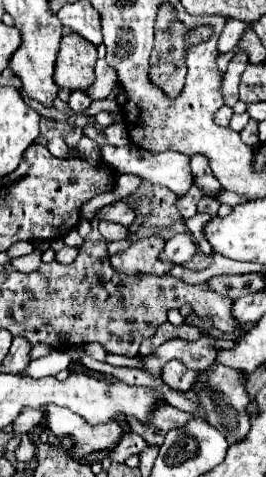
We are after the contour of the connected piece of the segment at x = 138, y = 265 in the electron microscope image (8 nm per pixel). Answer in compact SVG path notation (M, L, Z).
M144 237L134 241L126 251L120 251L110 257L110 263L116 267L116 271L126 273L152 273L152 275L166 275L174 263L160 261L160 253L164 251L166 241L162 237Z

